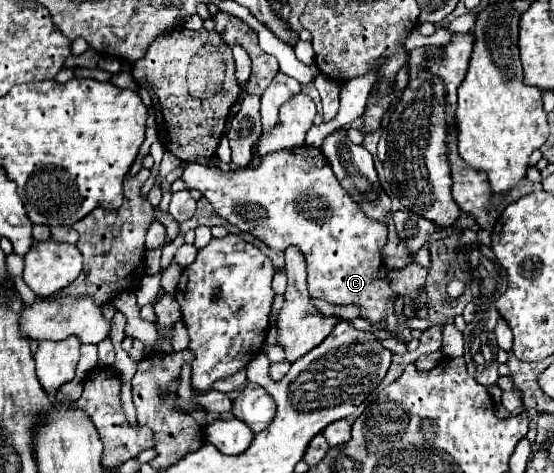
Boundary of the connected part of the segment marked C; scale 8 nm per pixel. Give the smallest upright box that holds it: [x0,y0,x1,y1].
[182,145,412,343]

